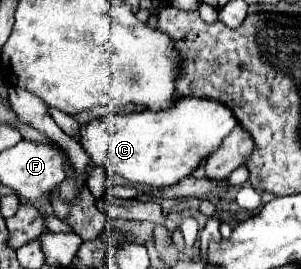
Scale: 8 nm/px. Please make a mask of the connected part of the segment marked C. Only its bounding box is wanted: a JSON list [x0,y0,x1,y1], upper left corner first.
[79,97,237,187]

